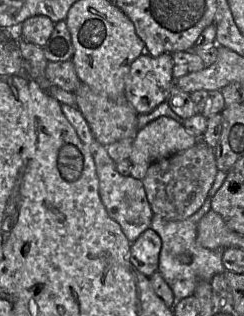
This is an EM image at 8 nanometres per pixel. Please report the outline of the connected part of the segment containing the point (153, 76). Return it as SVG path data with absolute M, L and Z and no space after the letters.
M144 53L131 64L126 78L125 97L138 114L148 114L166 101L173 85L172 55L163 53L158 57L152 57Z

